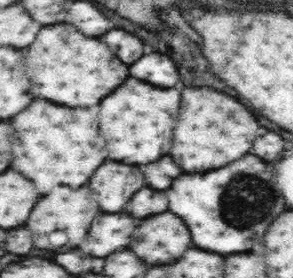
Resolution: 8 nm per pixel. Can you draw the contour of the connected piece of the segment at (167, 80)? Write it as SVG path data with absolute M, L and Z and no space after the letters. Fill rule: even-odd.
M147 54L131 66L131 76L151 82L153 86L175 86L179 74L175 62L163 54Z

